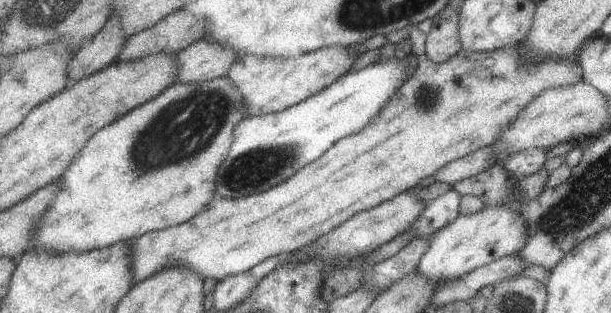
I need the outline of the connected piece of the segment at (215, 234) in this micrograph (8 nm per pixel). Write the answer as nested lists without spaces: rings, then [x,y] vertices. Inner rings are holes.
[[[520,42],[486,52],[470,52],[461,48],[441,63],[429,61],[425,54],[418,54],[415,58],[418,58],[415,71],[363,129],[337,140],[316,160],[300,167],[289,179],[248,198],[230,200],[216,196],[204,210],[187,221],[131,239],[128,244],[131,246],[134,283],[176,265],[198,273],[203,278],[202,287],[206,295],[225,276],[244,272],[265,258],[298,251],[353,214],[378,206],[416,187],[419,180],[433,175],[454,159],[492,145],[531,99],[546,89],[573,85],[583,80],[581,66],[570,57],[546,57],[540,62],[527,63]]]

